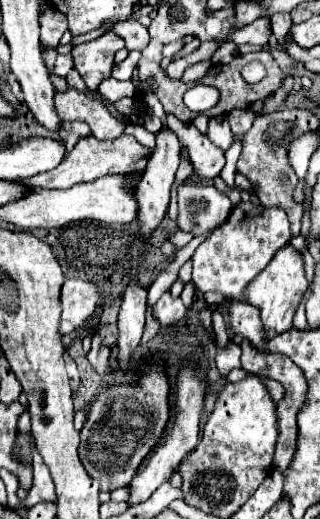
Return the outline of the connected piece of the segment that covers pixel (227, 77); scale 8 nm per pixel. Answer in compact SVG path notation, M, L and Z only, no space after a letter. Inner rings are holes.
M268 50L248 53L248 55L236 55L236 59L234 59L234 61L230 61L228 65L212 65L212 67L208 69L206 77L202 79L202 83L218 87L222 97L220 97L220 103L218 103L214 109L206 111L206 115L208 115L208 117L218 117L218 115L228 115L232 109L246 109L246 107L250 107L250 103L254 103L256 99L262 99L262 97L266 97L270 91L274 91L274 89L276 89L276 85L278 85L278 79L274 79L274 77L282 77L282 71L280 71L280 67L276 65L274 57L270 55L270 51ZM254 59L260 59L260 61L266 65L266 69L268 69L270 77L264 77L260 83L248 85L248 83L246 83L246 81L240 77L240 69L242 69L242 65L246 65L248 61L254 61Z

